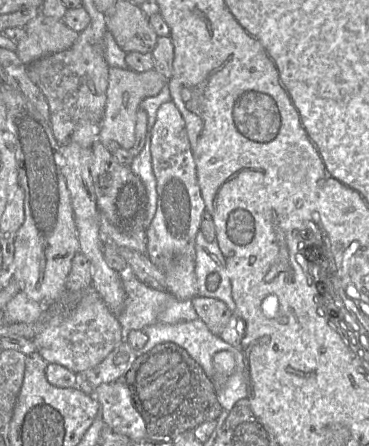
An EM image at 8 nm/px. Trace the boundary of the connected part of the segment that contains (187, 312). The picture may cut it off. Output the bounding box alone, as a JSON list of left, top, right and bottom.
[117,271,198,332]

